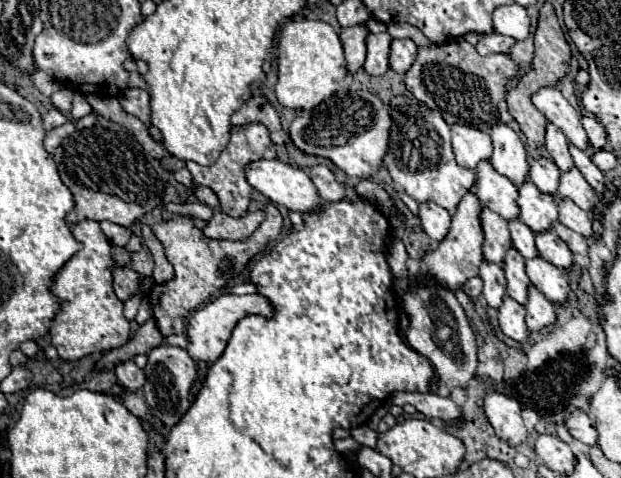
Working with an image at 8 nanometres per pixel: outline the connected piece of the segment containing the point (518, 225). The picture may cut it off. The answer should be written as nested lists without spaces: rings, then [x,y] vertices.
[[[514,219],[514,221],[508,223],[508,227],[510,227],[510,233],[512,233],[512,243],[514,243],[514,247],[516,247],[526,259],[534,259],[534,257],[540,255],[538,249],[536,249],[536,243],[534,243],[534,231],[532,231],[528,225],[524,225],[522,221]]]

